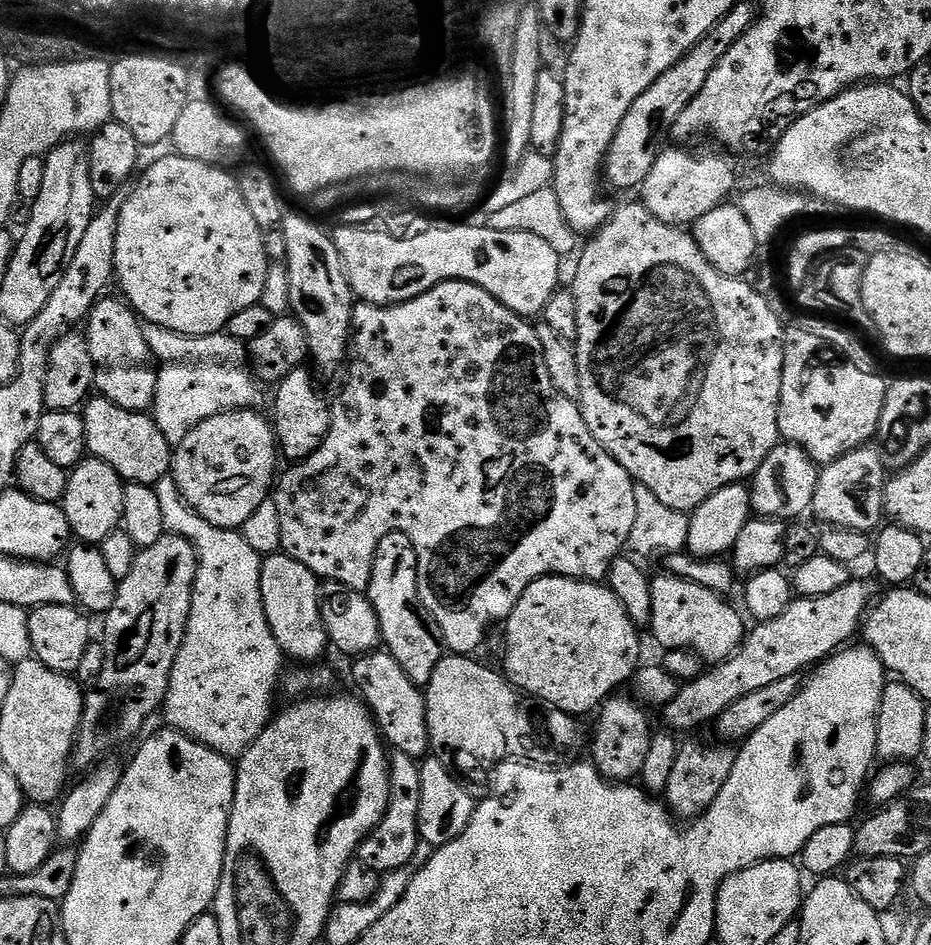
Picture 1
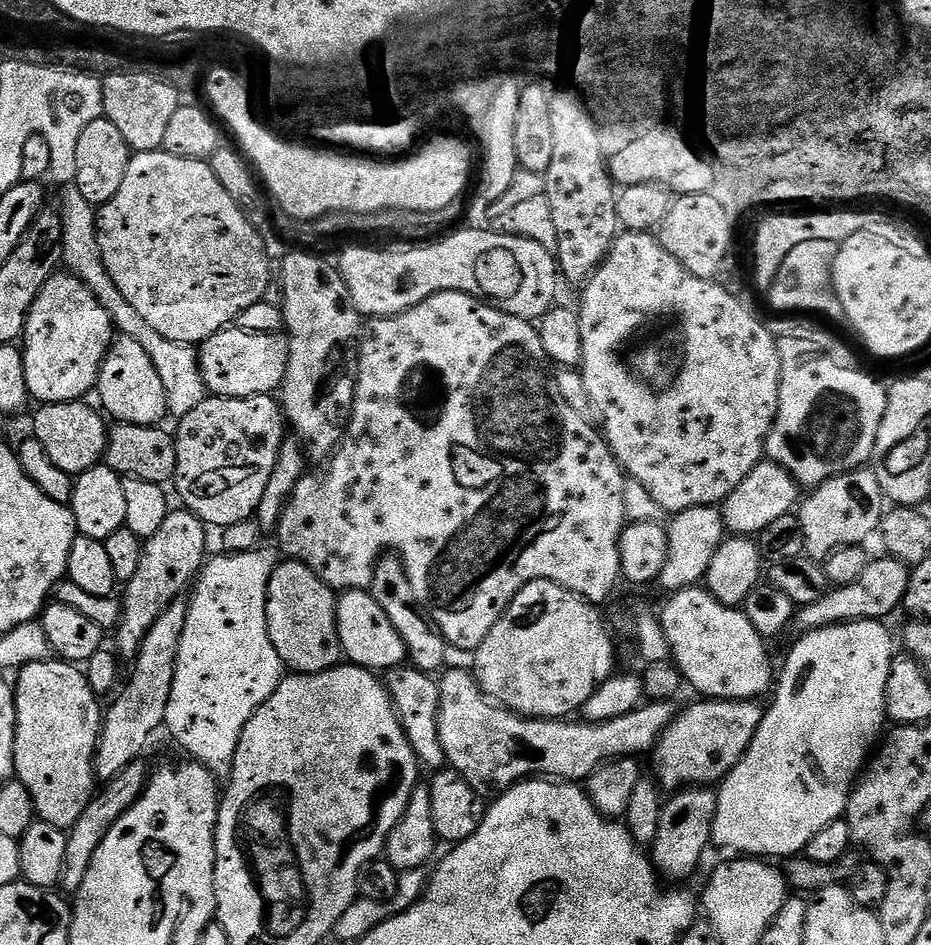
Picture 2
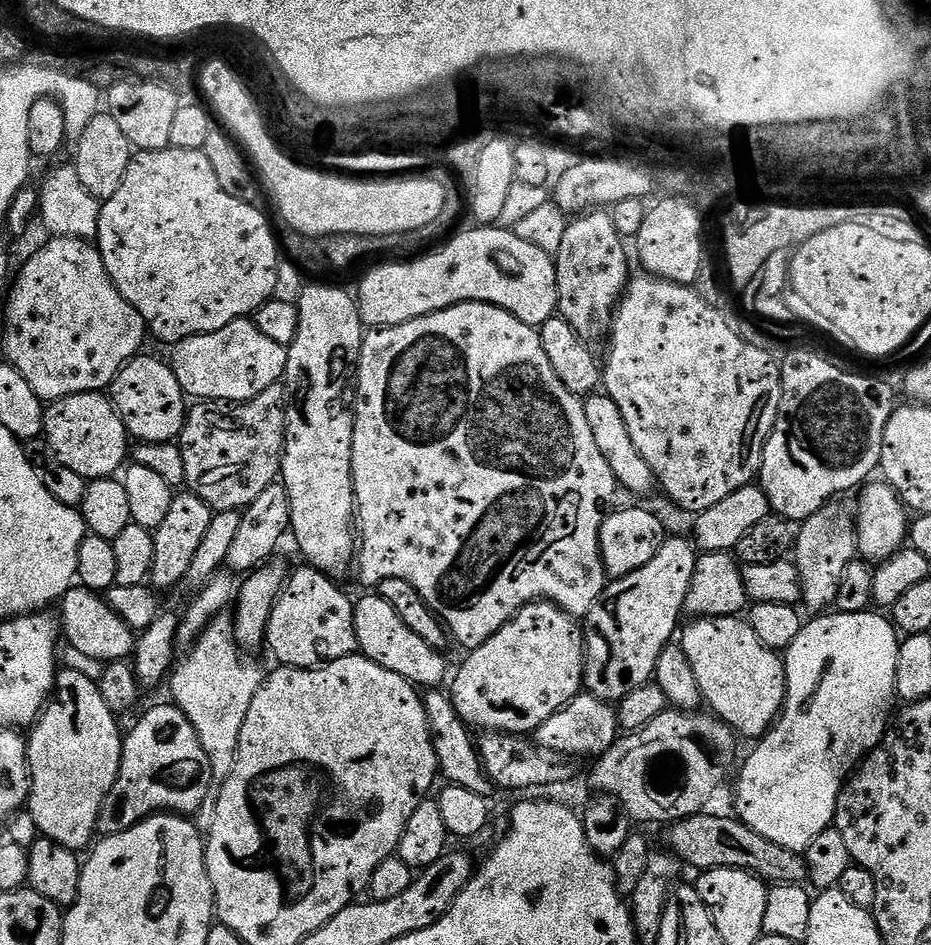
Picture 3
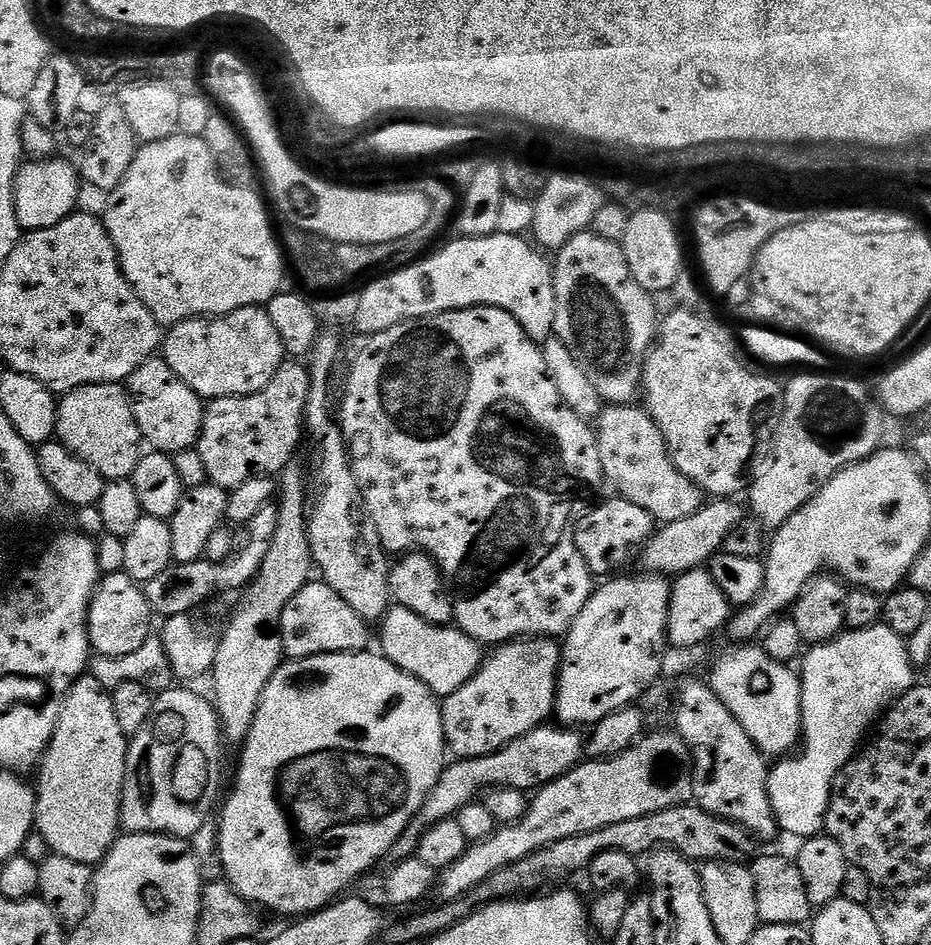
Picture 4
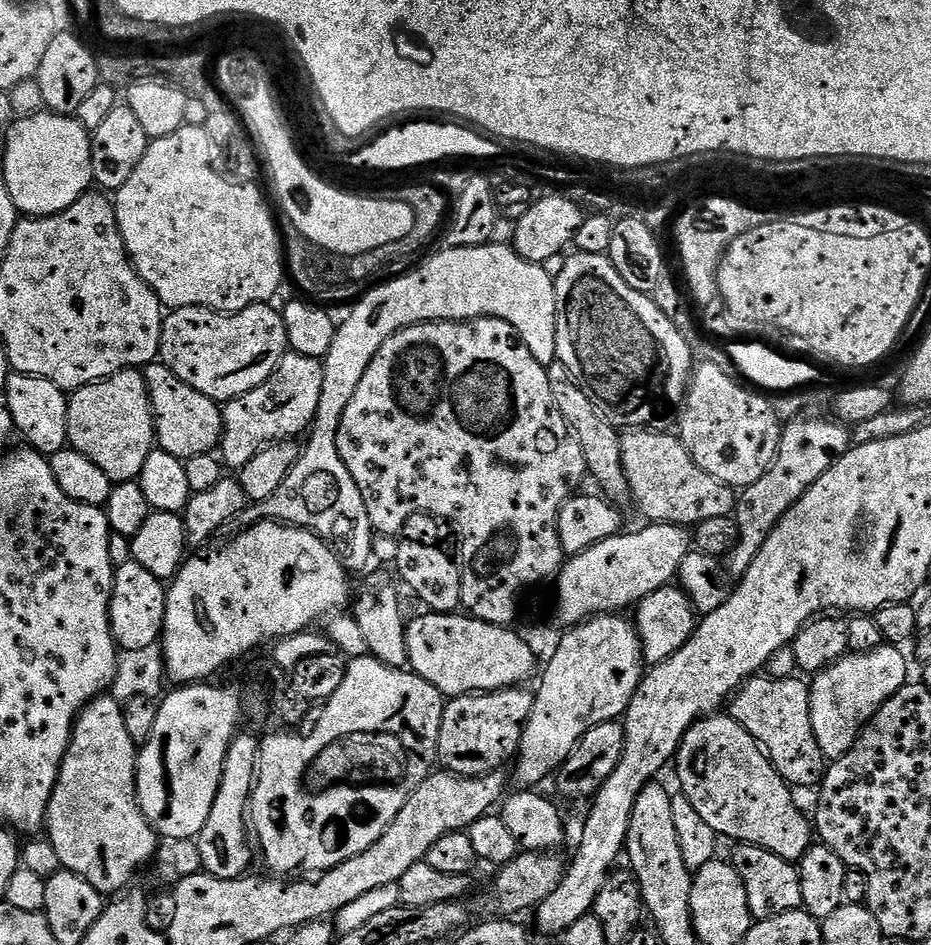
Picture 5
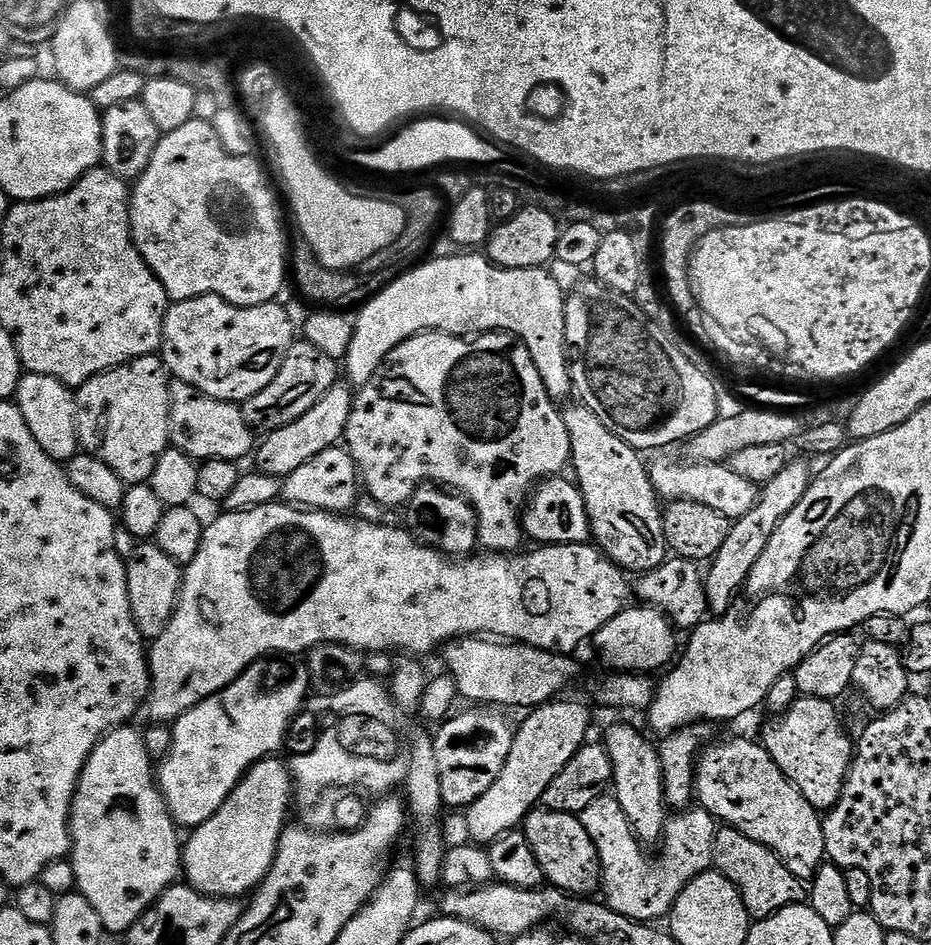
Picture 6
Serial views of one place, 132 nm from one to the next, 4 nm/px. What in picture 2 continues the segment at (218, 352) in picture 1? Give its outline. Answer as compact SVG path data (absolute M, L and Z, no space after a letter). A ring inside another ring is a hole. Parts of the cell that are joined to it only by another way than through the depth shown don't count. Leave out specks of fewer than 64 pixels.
M69 186L64 192L64 201L58 205L60 221L62 222L62 264L92 291L98 302L110 314L115 331L121 336L134 338L146 354L150 354L150 362L154 362L154 370L162 377L162 386L166 390L166 406L168 416L179 418L190 414L194 406L198 406L206 398L204 379L200 373L200 358L197 349L190 344L170 342L153 330L149 324L138 315L138 310L126 302L126 297L118 286L114 286L114 278L110 278L110 270L106 270L106 262L102 262L102 250L98 250L98 230L96 229L97 209L86 198L82 198L80 189Z

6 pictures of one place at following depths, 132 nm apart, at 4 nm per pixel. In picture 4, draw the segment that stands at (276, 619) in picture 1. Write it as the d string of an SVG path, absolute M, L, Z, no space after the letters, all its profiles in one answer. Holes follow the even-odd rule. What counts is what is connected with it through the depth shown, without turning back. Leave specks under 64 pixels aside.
M309 582L302 590L298 590L298 594L294 594L294 598L290 598L290 602L282 610L280 619L285 657L294 660L305 660L318 654L365 651L369 647L368 628L366 621L358 614L354 614L354 609L342 599L342 594L334 594L332 587L323 582Z

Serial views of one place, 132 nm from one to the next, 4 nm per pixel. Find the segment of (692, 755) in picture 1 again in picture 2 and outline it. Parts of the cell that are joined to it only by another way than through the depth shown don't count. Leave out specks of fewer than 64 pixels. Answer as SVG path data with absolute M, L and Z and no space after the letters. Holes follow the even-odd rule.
M689 786L664 800L658 834L650 845L652 863L665 881L684 882L696 872L704 851L712 844L712 827L718 810L718 795L708 786Z

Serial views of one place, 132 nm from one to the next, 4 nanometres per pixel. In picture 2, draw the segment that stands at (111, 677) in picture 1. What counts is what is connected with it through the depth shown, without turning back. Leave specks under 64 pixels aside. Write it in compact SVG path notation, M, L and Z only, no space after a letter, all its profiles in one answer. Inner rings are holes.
M183 506L177 509L177 512L176 509L169 510L166 522L162 522L158 534L143 541L142 562L138 562L134 578L130 578L130 582L122 588L124 596L122 595L120 627L115 629L114 636L119 655L123 659L125 656L128 662L135 661L136 651L142 646L150 626L154 626L161 614L189 591L190 585L200 575L200 570L206 563L204 551L208 548L208 536L204 533L204 521Z

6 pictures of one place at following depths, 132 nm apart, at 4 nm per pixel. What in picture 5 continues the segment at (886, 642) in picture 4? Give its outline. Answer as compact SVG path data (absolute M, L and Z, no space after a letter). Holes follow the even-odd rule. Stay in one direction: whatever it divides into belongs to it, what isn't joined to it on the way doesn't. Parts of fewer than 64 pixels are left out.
M896 646L860 650L842 657L823 672L815 673L813 680L816 681L810 684L812 725L818 746L822 746L829 761L845 756L879 708L903 684L909 683L908 660L900 652L903 651Z

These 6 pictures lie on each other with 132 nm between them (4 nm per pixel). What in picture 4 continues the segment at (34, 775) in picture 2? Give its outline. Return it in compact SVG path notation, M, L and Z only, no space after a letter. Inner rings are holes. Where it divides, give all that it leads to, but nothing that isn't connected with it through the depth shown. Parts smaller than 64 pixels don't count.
M85 674L64 699L58 718L58 726L52 741L44 751L44 759L38 765L40 781L35 781L36 827L42 838L46 838L49 849L62 858L82 862L89 866L99 865L121 835L120 796L124 792L124 779L128 769L129 737L122 734L118 718L114 714L112 693L104 688L91 674Z

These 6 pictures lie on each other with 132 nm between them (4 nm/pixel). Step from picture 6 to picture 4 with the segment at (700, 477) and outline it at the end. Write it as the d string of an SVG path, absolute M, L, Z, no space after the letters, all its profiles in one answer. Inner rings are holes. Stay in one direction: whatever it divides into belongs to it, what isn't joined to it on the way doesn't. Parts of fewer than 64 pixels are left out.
M614 404L605 407L601 412L599 420L595 421L594 431L598 442L598 454L602 458L602 470L607 483L617 488L619 499L634 502L634 506L642 506L646 514L652 516L653 521L661 525L670 522L682 522L682 518L690 518L690 514L698 514L698 510L706 503L706 493L686 474L674 466L674 462L668 453L666 442L662 438L662 430L652 421L652 416L640 406L632 404Z

